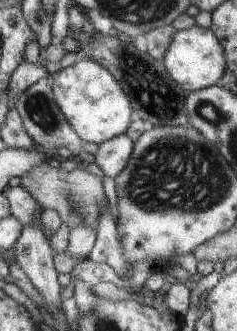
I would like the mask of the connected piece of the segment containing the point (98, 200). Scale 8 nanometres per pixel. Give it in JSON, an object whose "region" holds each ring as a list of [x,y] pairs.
{"region":[[[47,161],[30,167],[21,176],[21,185],[39,202],[42,209],[52,208],[58,212],[61,222],[69,228],[85,224],[95,227],[99,221],[101,210],[108,209],[108,200],[102,187],[102,178],[91,174],[82,165],[71,172],[61,168],[50,167]]]}

